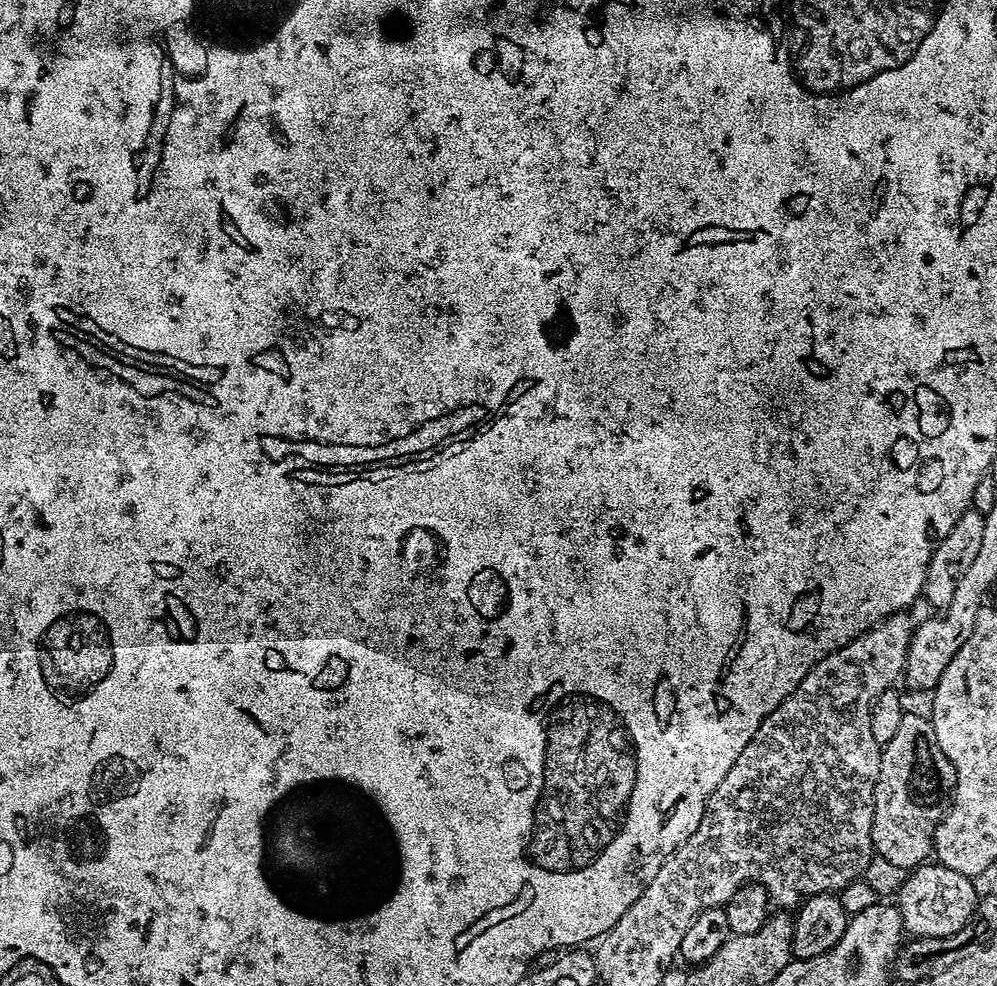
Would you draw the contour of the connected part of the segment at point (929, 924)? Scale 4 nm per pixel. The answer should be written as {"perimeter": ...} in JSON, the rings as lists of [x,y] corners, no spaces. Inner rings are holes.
{"perimeter":[[[925,862],[911,869],[905,884],[898,893],[900,917],[909,937],[942,938],[959,937],[959,932],[971,922],[978,912],[978,895],[973,877],[958,874],[939,862]],[[944,920],[944,924],[942,923]]]}

